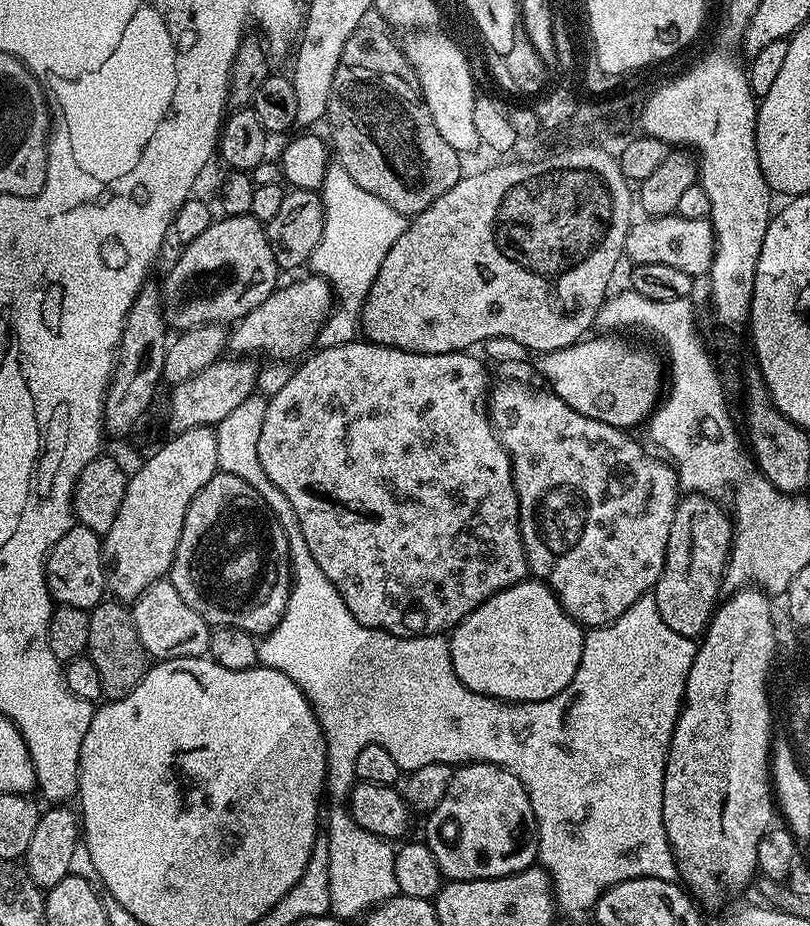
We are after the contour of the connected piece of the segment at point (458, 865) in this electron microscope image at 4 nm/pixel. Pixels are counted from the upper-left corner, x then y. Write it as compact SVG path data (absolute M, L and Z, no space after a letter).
M468 762L457 767L452 774L446 798L438 802L433 812L427 813L428 849L440 867L441 877L448 880L493 880L524 872L537 863L538 838L536 815L528 791L515 772L493 762Z

